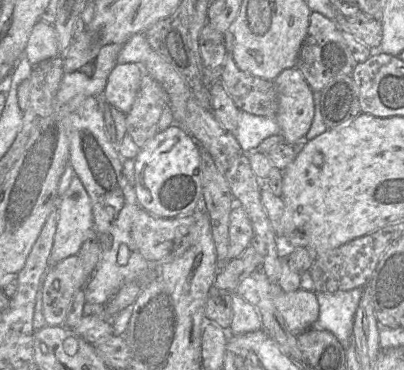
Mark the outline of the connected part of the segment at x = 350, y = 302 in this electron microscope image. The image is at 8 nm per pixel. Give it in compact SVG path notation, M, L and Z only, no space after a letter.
M363 288L338 291L332 294L316 292L319 318L313 327L333 333L346 350L352 342L354 318L362 294Z

